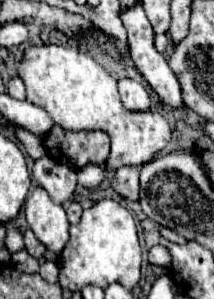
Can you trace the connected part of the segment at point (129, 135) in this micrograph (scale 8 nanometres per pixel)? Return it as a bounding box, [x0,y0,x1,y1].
[18,44,172,189]

